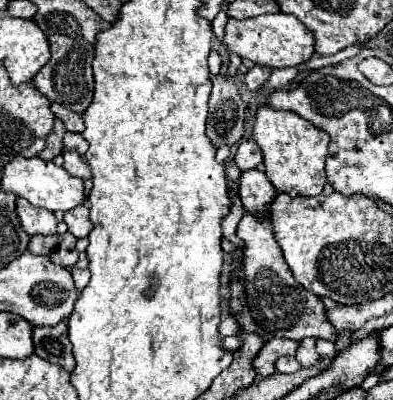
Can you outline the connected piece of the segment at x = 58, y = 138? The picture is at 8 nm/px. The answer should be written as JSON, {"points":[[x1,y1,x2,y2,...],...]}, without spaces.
{"points":[[56,120,52,132,50,132,48,138,46,138,46,150,40,152,40,158,42,158,42,160,52,160,54,156,62,154,62,136,64,136,64,132,66,132,64,122]]}

